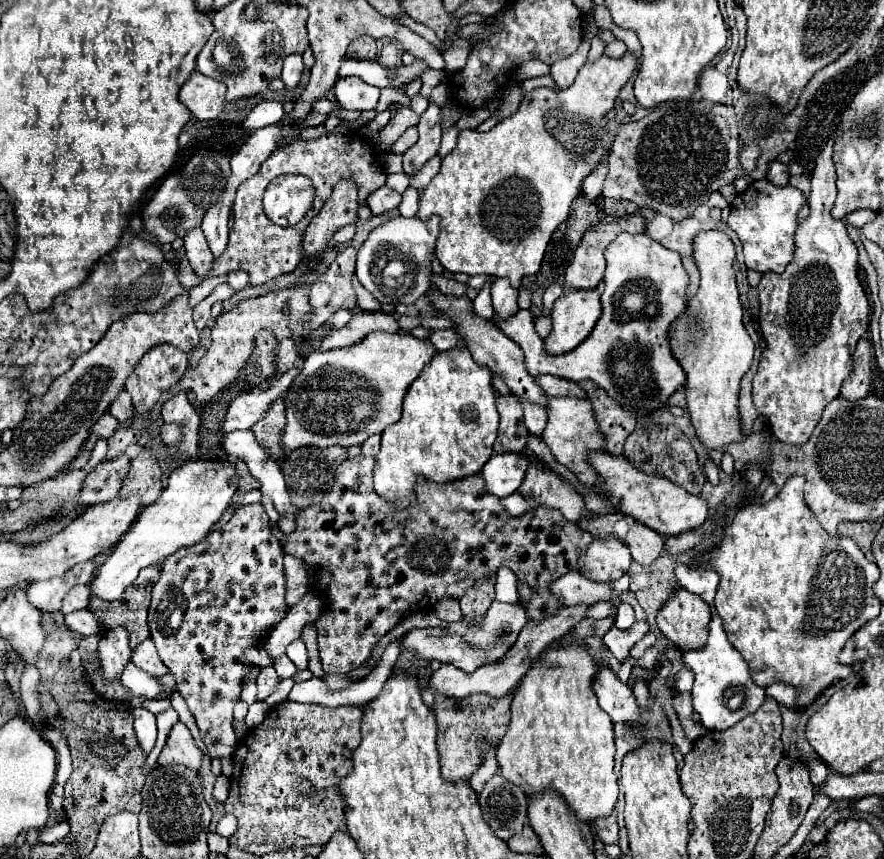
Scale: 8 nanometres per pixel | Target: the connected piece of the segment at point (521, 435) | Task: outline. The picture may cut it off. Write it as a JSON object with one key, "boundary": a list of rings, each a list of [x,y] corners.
{"boundary":[[[500,395],[496,399],[496,407],[500,413],[500,427],[494,443],[494,453],[522,451],[528,445],[530,433],[524,425],[520,399],[516,395]]]}

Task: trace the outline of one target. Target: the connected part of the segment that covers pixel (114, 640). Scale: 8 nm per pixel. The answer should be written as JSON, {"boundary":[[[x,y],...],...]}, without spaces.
{"boundary":[[[114,629],[106,633],[100,639],[98,645],[100,655],[100,671],[106,681],[120,679],[120,673],[124,671],[124,665],[130,663],[130,645],[128,645],[128,631],[126,629]]]}

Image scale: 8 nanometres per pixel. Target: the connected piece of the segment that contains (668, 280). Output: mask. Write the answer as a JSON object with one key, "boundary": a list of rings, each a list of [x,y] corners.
{"boundary":[[[620,233],[608,247],[606,247],[606,273],[604,273],[604,291],[602,291],[602,317],[598,319],[594,331],[582,341],[576,349],[562,353],[562,355],[550,355],[544,349],[544,339],[534,329],[534,317],[530,311],[518,311],[518,315],[510,319],[498,319],[492,317],[494,323],[516,341],[526,357],[526,367],[532,377],[538,375],[556,375],[570,381],[584,381],[592,379],[596,385],[600,385],[614,401],[618,401],[624,409],[636,413],[638,417],[644,417],[658,407],[662,407],[668,397],[684,385],[684,369],[674,361],[668,345],[668,327],[686,309],[686,287],[688,287],[688,273],[680,261],[680,255],[676,251],[670,251],[650,239],[648,235],[630,235]]]}

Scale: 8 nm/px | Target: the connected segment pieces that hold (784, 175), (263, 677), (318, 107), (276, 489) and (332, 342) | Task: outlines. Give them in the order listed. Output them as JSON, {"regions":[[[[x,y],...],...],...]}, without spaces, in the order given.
{"regions":[[[[772,161],[770,163],[770,169],[768,169],[768,177],[766,177],[770,183],[778,185],[778,187],[784,187],[788,185],[788,179],[790,179],[790,173],[788,173],[788,167],[780,161]]],[[[262,667],[262,669],[260,669],[260,675],[258,675],[258,679],[256,679],[256,685],[258,685],[256,701],[264,701],[270,693],[274,693],[276,687],[278,687],[278,683],[280,683],[280,679],[278,679],[274,667]]],[[[322,97],[320,101],[316,101],[316,105],[312,107],[312,113],[308,113],[308,117],[310,115],[316,115],[316,113],[324,113],[324,115],[330,115],[330,113],[341,111],[343,108],[339,103],[334,103],[331,101],[328,101],[326,97]]],[[[250,429],[226,433],[226,439],[222,445],[230,455],[242,457],[246,461],[250,473],[262,483],[262,489],[260,489],[262,495],[272,499],[272,503],[280,515],[296,517],[300,513],[300,509],[296,505],[292,505],[292,501],[288,497],[284,475],[276,467],[274,459],[270,459],[266,455],[266,451],[256,443],[254,433]]],[[[356,311],[352,315],[352,321],[344,329],[332,329],[330,333],[324,335],[322,339],[322,349],[342,349],[360,343],[368,333],[372,331],[388,331],[388,333],[398,333],[400,325],[394,315],[376,311]]]]}

